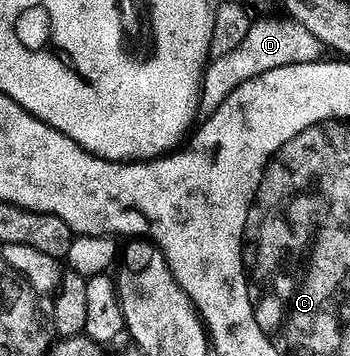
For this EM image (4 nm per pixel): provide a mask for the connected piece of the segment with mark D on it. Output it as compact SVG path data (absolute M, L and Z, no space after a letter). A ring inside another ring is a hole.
M289 16L282 18L259 18L252 23L250 32L242 39L242 44L234 48L234 52L226 52L226 56L212 58L204 67L204 84L200 87L201 115L213 114L238 88L238 84L246 84L246 80L254 80L254 76L262 76L262 72L270 72L270 68L286 68L286 64L310 64L321 61L325 57L326 47L309 29L304 28Z

